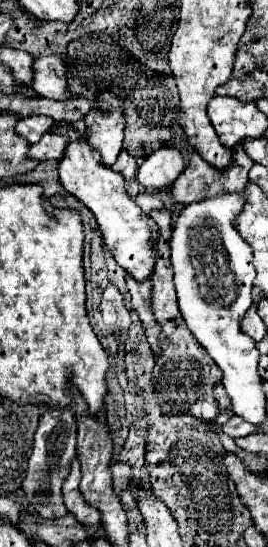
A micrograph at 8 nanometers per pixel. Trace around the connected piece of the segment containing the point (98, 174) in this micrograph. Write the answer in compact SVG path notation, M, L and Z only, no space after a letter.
M60 129L60 133L66 133L70 143L68 143L68 153L64 153L64 159L60 159L58 173L60 173L60 183L62 187L72 193L76 199L80 199L96 217L104 245L108 251L114 255L120 267L124 267L134 279L142 281L152 275L154 267L154 253L150 247L150 237L156 239L156 225L150 215L146 215L134 199L126 193L124 189L124 177L110 167L100 167L100 159L96 159L96 151L92 153L86 145L84 137L78 137L74 131Z

